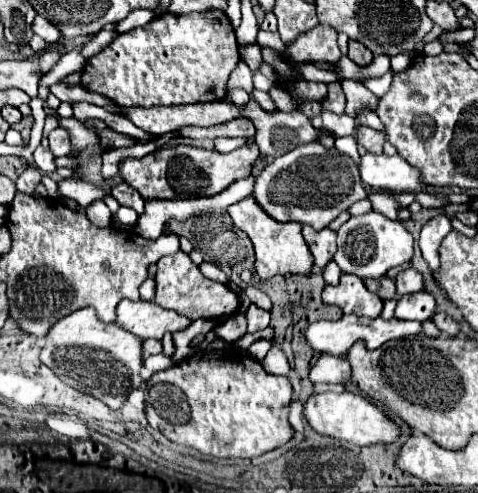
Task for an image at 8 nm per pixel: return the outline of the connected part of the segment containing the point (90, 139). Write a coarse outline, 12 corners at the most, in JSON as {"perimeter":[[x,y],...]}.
{"perimeter":[[46,110],[68,130],[76,148],[99,142],[99,136],[76,118],[60,118],[56,110]]}

